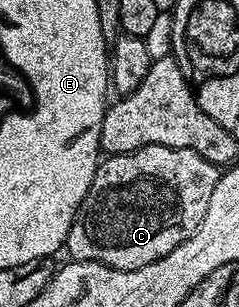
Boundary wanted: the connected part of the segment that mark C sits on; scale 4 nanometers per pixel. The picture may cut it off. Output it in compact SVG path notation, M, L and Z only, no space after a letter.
M144 146L135 152L107 155L99 163L92 186L88 186L88 194L84 202L80 202L80 210L68 230L64 248L67 253L70 251L69 259L100 262L116 270L140 270L140 266L148 266L172 254L172 250L190 240L200 222L204 222L219 175L219 165L208 162L208 158L172 146Z

